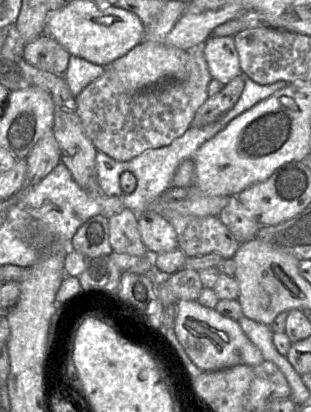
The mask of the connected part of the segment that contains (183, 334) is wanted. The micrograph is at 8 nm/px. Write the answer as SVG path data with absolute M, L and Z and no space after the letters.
M197 300L178 301L174 331L186 354L202 370L215 371L235 365L256 366L265 361L237 321L222 316L215 308L202 306Z

